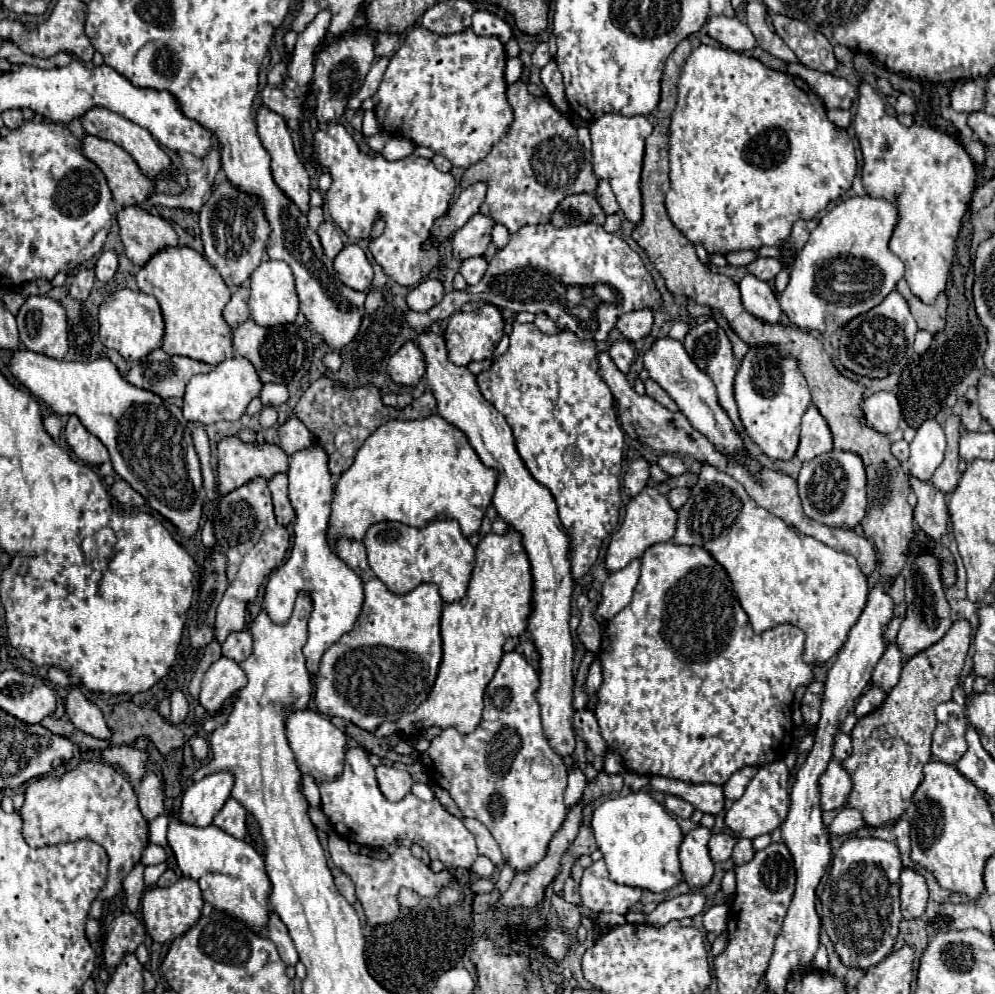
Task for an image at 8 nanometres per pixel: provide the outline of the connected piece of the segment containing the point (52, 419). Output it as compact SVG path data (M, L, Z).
M57 415L45 417L45 419L43 419L43 427L45 427L45 431L47 431L55 441L59 439L59 433L61 433L61 421L59 421Z

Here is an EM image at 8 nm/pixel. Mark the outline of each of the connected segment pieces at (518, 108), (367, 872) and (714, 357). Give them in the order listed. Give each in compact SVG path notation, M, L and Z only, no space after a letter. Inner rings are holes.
M517 81L509 85L507 99L515 113L507 137L499 141L483 161L463 173L460 186L465 189L471 183L485 181L487 195L481 213L505 225L509 233L517 233L525 225L549 223L551 213L563 197L595 193L599 181L591 169L591 151L577 141L577 131L571 121L557 111L547 97L531 95L527 85Z
M337 833L329 835L329 855L333 863L351 877L357 889L357 899L363 905L365 917L369 925L385 925L397 919L399 915L399 903L395 901L401 887L407 887L416 891L421 897L435 897L441 887L445 887L453 877L441 877L441 873L435 873L431 867L427 867L421 859L413 857L409 847L399 847L387 861L379 861L361 853L351 853L347 839L339 837Z
M709 319L707 323L691 329L685 339L683 339L683 345L685 345L685 351L689 353L689 357L695 361L695 365L715 383L715 389L717 389L717 399L719 399L719 405L725 409L725 413L729 415L729 419L733 421L733 427L735 431L739 431L739 435L743 437L743 443L747 447L753 445L751 437L747 437L747 431L739 419L739 413L737 413L737 405L735 405L735 397L733 397L733 377L739 369L739 363L737 359L733 357L733 349L731 349L731 341L729 337L725 335L725 331L717 325L715 319Z

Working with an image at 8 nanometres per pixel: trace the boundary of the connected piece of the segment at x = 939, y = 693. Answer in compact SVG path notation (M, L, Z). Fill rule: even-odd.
M955 621L949 627L949 631L943 635L943 639L919 651L911 659L907 659L901 679L887 693L887 699L875 711L861 717L853 727L851 731L853 751L845 761L841 761L841 765L851 775L851 781L853 781L853 789L849 793L847 805L851 809L857 809L863 815L865 825L869 827L893 825L901 819L905 809L911 805L911 797L919 787L919 781L923 781L923 767L917 767L917 763L925 765L927 761L931 761L931 733L935 731L935 705L951 699L953 687L959 683L959 675L963 669L963 661L967 657L969 645L971 645L969 621Z

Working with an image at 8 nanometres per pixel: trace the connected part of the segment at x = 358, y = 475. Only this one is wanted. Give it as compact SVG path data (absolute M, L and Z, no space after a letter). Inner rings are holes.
M429 415L415 421L387 421L367 437L367 441L359 447L353 465L341 473L331 503L327 537L333 541L339 537L361 541L367 529L379 521L399 521L411 527L425 527L437 519L459 521L463 535L469 537L481 529L481 519L491 505L497 477L499 473L495 469L483 465L465 433L447 423L443 417Z

